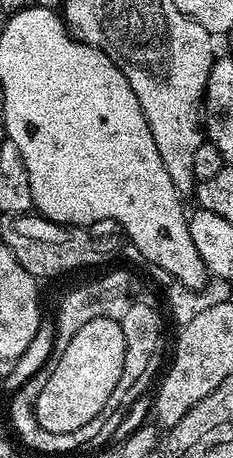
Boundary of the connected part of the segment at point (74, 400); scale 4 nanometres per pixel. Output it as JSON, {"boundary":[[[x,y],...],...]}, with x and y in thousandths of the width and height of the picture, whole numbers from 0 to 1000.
{"boundary":[[[451,690],[386,694],[386,703],[369,703],[369,712],[322,729],[288,749],[283,764],[245,775],[232,793],[202,806],[197,843],[180,843],[180,860],[155,882],[167,928],[262,952],[416,915],[455,886],[455,869],[472,869],[472,860],[506,843],[532,764],[536,747],[511,699],[476,699]]]}

